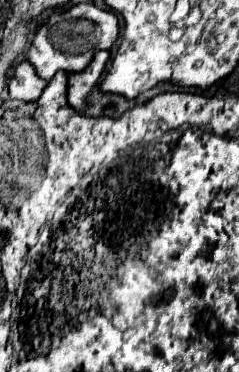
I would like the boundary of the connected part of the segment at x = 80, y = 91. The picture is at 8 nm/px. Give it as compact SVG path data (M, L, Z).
M96 51L92 61L84 71L68 73L68 101L76 111L82 111L86 107L86 95L96 87L96 81L100 81L106 63L110 61L108 51Z

